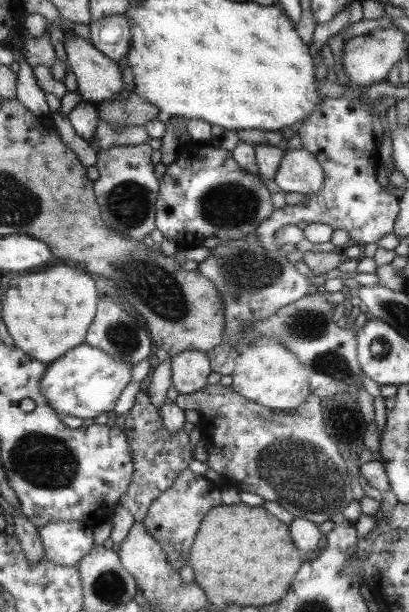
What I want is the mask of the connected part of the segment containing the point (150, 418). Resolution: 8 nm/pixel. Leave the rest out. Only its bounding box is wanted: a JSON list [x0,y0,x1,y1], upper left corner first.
[118,391,192,521]

